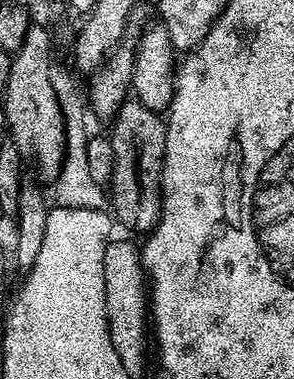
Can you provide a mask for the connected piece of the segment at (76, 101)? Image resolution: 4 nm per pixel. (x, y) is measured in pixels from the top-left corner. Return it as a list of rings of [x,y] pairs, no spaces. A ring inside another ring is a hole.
[[[52,60],[49,67],[49,83],[57,95],[58,106],[61,107],[63,126],[66,135],[66,151],[63,154],[62,169],[53,182],[55,188],[56,205],[61,207],[76,207],[86,210],[104,210],[109,203],[109,197],[104,186],[94,182],[89,172],[86,152],[90,141],[90,132],[87,133],[87,108],[89,102],[84,88],[75,81],[68,69],[59,62]],[[87,116],[87,117],[86,117]]]

